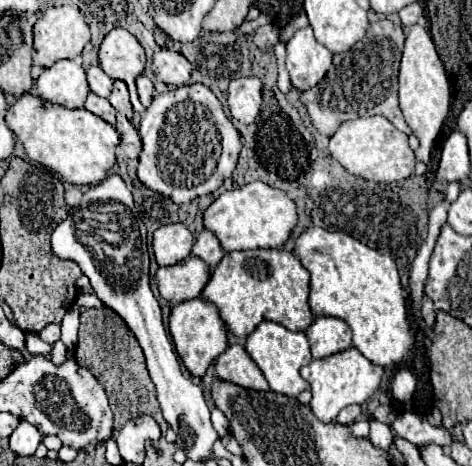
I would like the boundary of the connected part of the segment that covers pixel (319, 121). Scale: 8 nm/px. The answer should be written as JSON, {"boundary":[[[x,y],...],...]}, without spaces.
{"boundary":[[[390,19],[370,23],[366,37],[358,41],[348,53],[334,55],[334,67],[326,73],[326,77],[318,85],[300,95],[300,101],[304,103],[312,125],[322,135],[332,137],[338,125],[344,121],[356,117],[384,115],[396,129],[404,131],[406,135],[414,135],[398,107],[398,65],[402,47],[404,31],[398,23]]]}

